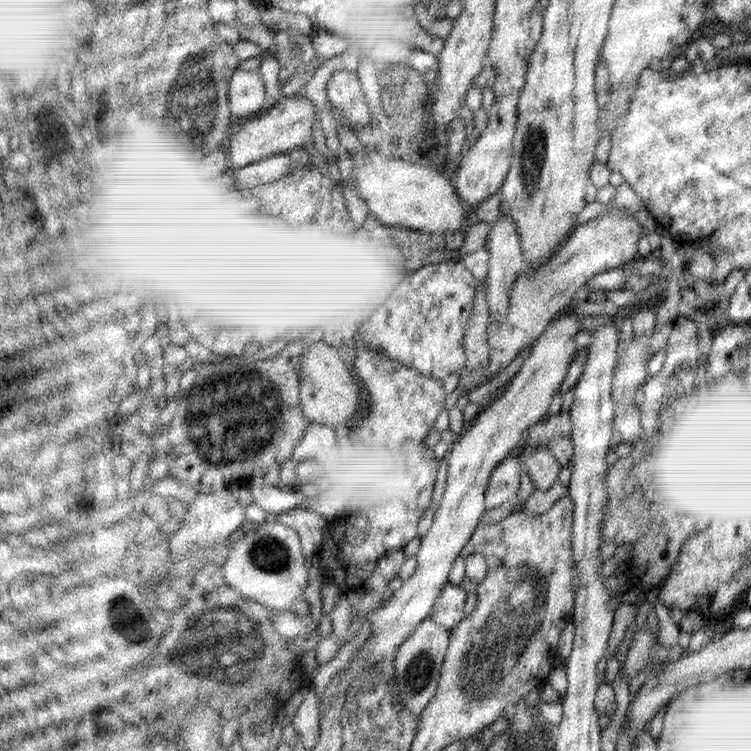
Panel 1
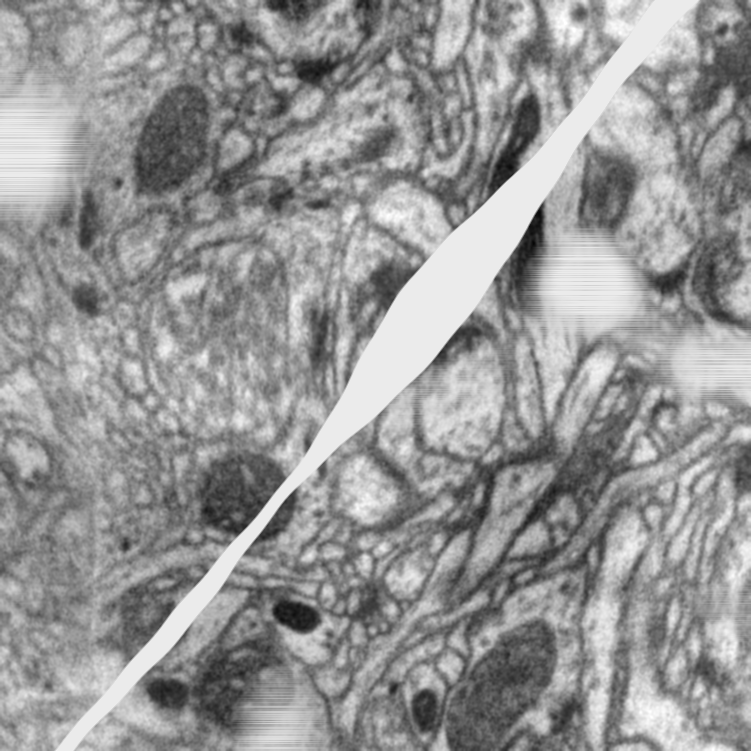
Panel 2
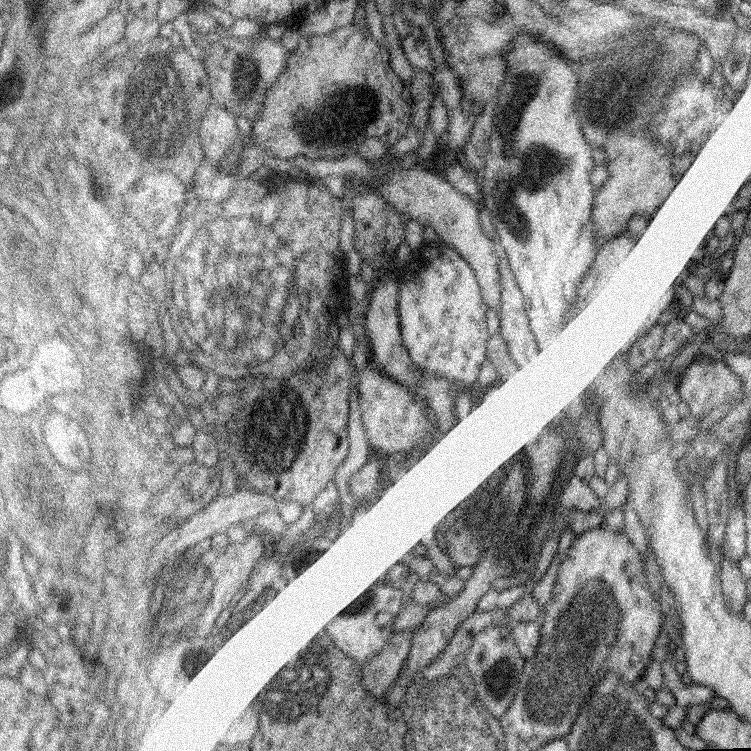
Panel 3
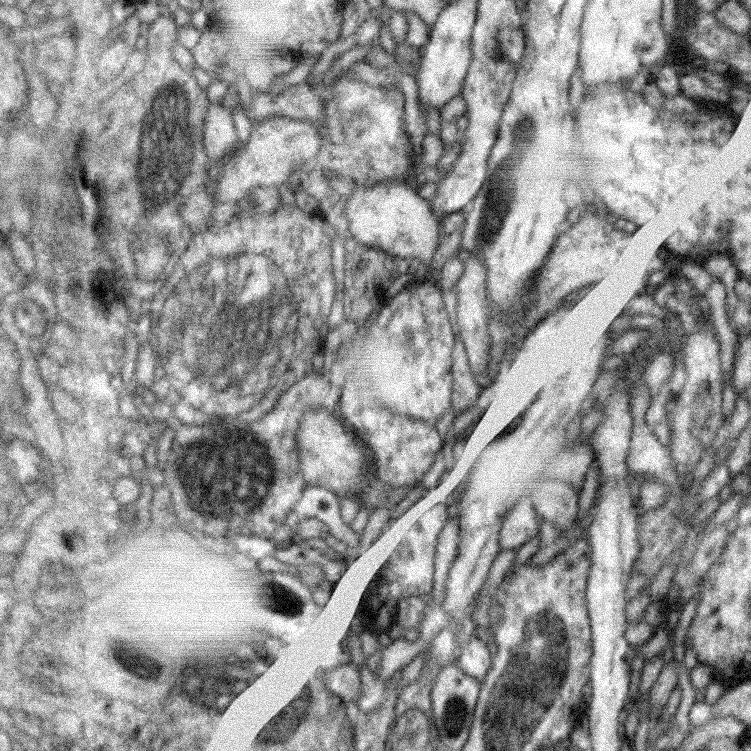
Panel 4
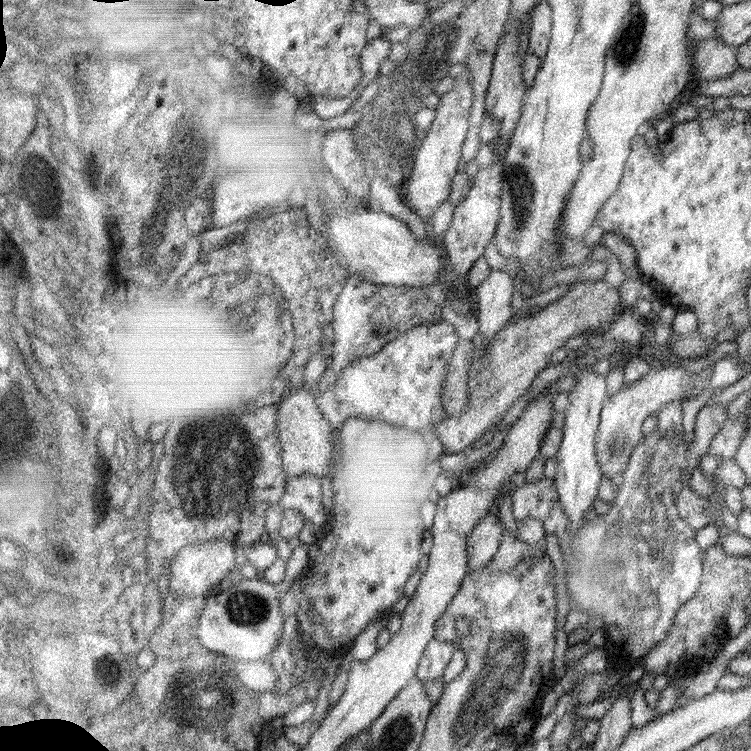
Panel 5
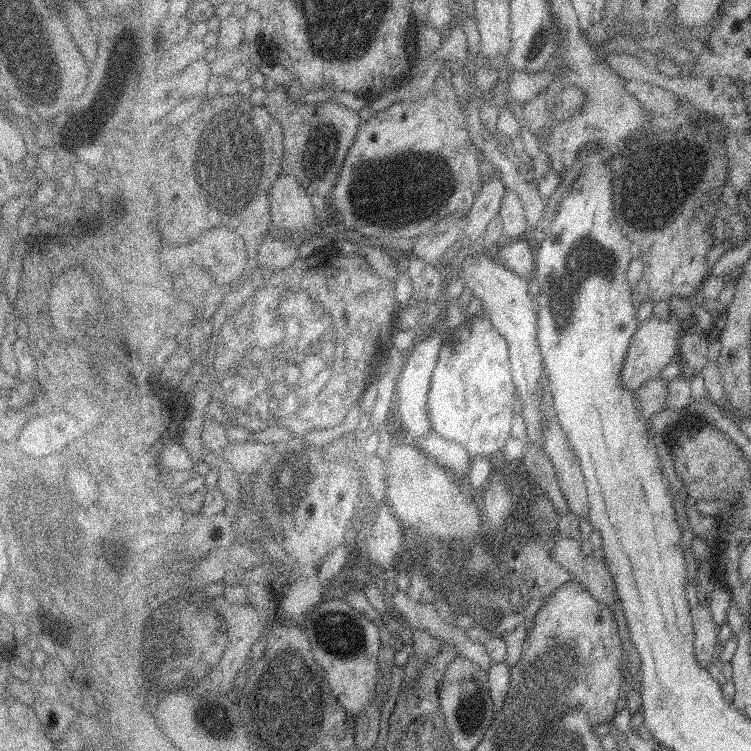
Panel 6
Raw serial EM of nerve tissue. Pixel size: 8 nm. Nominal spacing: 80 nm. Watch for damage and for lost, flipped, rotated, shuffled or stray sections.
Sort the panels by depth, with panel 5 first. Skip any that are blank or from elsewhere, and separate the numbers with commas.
5, 1, 4, 2, 3, 6

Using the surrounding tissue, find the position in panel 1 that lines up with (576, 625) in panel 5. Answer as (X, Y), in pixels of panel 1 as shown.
(591, 564)

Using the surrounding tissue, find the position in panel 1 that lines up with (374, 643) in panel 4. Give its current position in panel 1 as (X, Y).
(342, 593)

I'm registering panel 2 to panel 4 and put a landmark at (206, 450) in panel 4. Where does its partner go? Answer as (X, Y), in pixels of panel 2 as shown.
(219, 467)

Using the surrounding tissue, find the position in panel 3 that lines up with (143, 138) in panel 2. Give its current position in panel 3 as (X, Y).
(126, 112)

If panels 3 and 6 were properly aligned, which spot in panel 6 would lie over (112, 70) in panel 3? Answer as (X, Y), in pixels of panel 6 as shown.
(189, 120)

